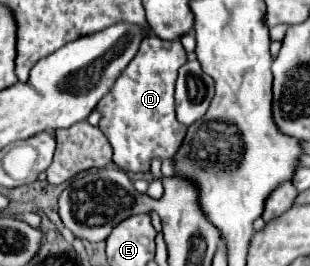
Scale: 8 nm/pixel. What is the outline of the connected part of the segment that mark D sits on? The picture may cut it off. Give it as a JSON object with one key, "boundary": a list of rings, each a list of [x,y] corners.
{"boundary":[[[148,36],[142,40],[138,54],[132,58],[132,62],[122,70],[120,78],[116,80],[116,84],[112,86],[112,90],[98,102],[96,110],[100,112],[100,132],[108,138],[112,150],[114,150],[114,164],[124,170],[124,172],[148,172],[150,170],[150,162],[154,158],[172,158],[184,136],[186,136],[186,126],[182,126],[176,120],[174,114],[174,82],[176,82],[176,74],[178,68],[186,62],[186,52],[182,48],[182,44],[178,40],[162,40],[158,36]]]}

